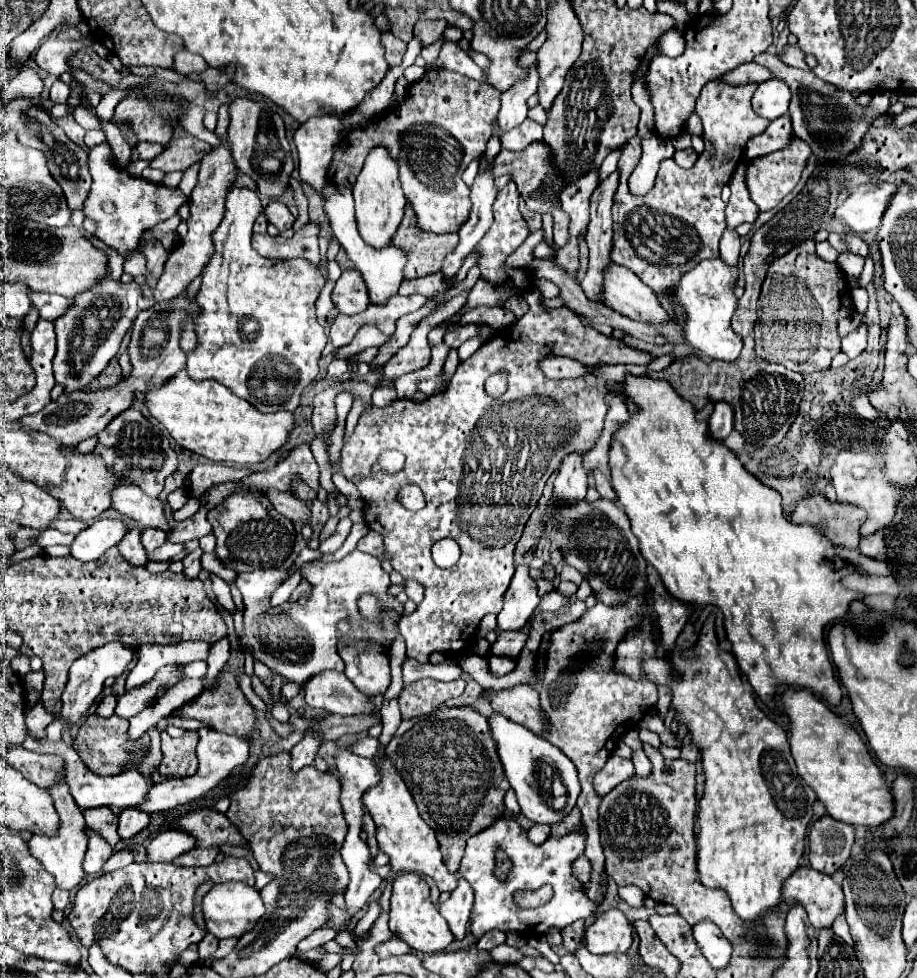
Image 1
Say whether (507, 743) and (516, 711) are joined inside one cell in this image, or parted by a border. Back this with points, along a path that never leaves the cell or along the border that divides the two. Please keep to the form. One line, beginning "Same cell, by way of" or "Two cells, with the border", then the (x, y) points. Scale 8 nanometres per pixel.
Two cells, with the border (494, 713), (500, 713), (502, 716), (508, 717), (508, 720), (528, 728), (530, 732), (541, 735)

